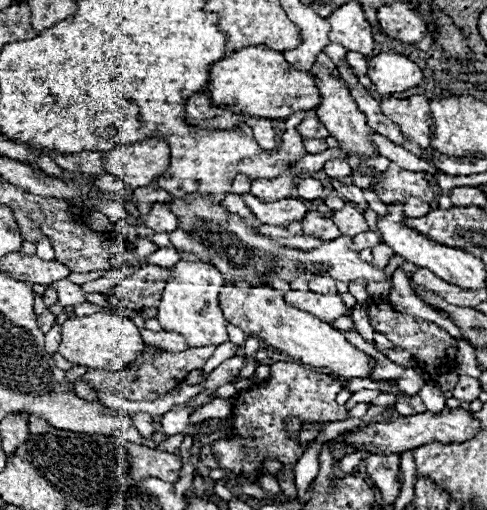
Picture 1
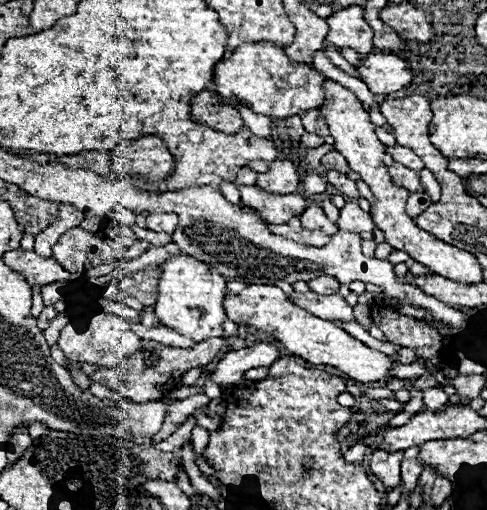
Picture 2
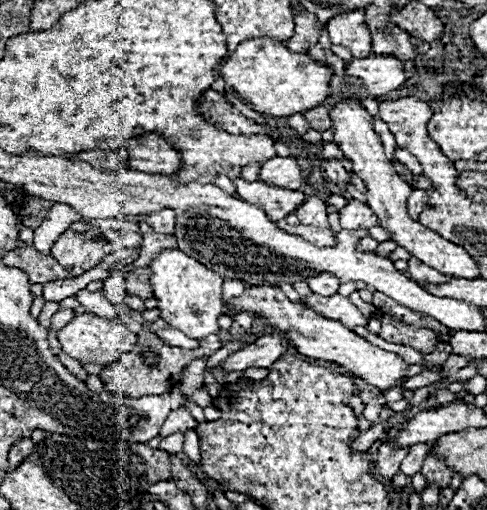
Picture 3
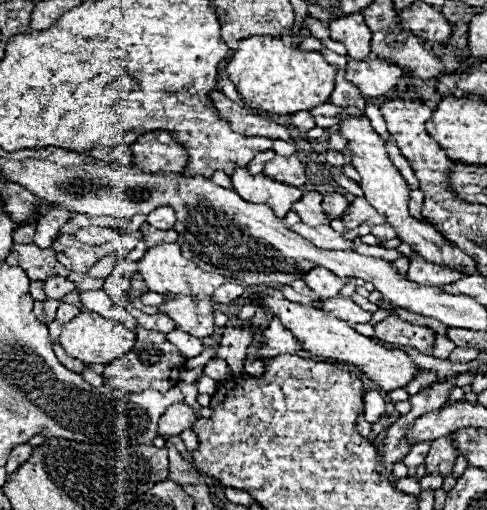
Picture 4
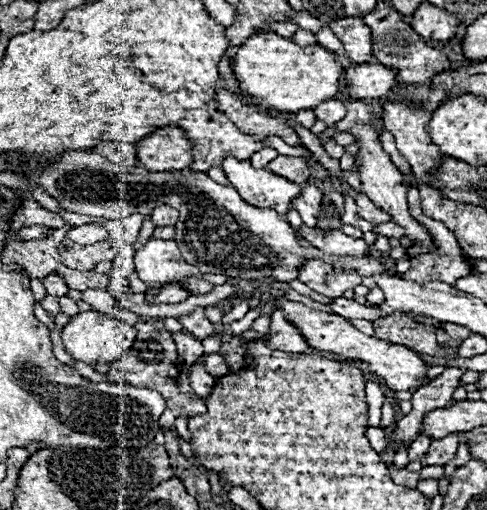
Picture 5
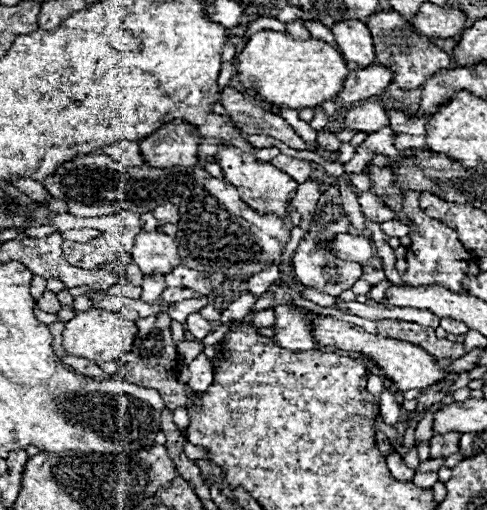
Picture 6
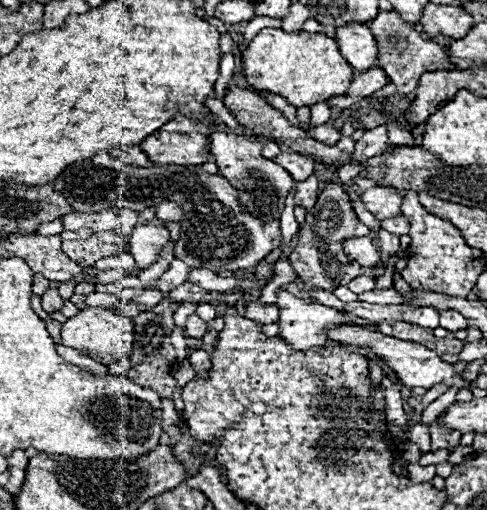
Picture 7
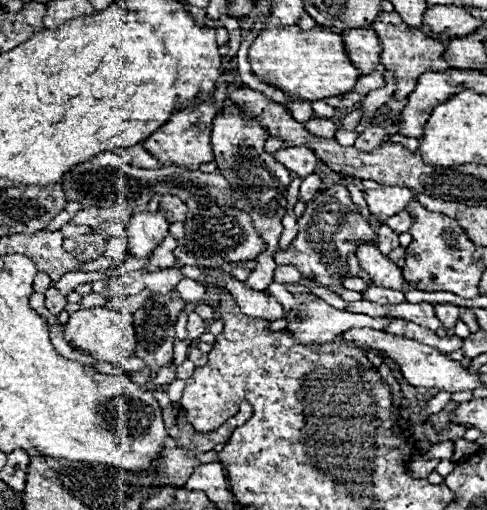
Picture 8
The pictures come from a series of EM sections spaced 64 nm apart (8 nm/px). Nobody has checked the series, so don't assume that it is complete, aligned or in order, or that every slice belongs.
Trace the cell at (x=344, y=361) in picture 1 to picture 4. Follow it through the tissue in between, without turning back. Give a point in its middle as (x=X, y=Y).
(x=327, y=337)

